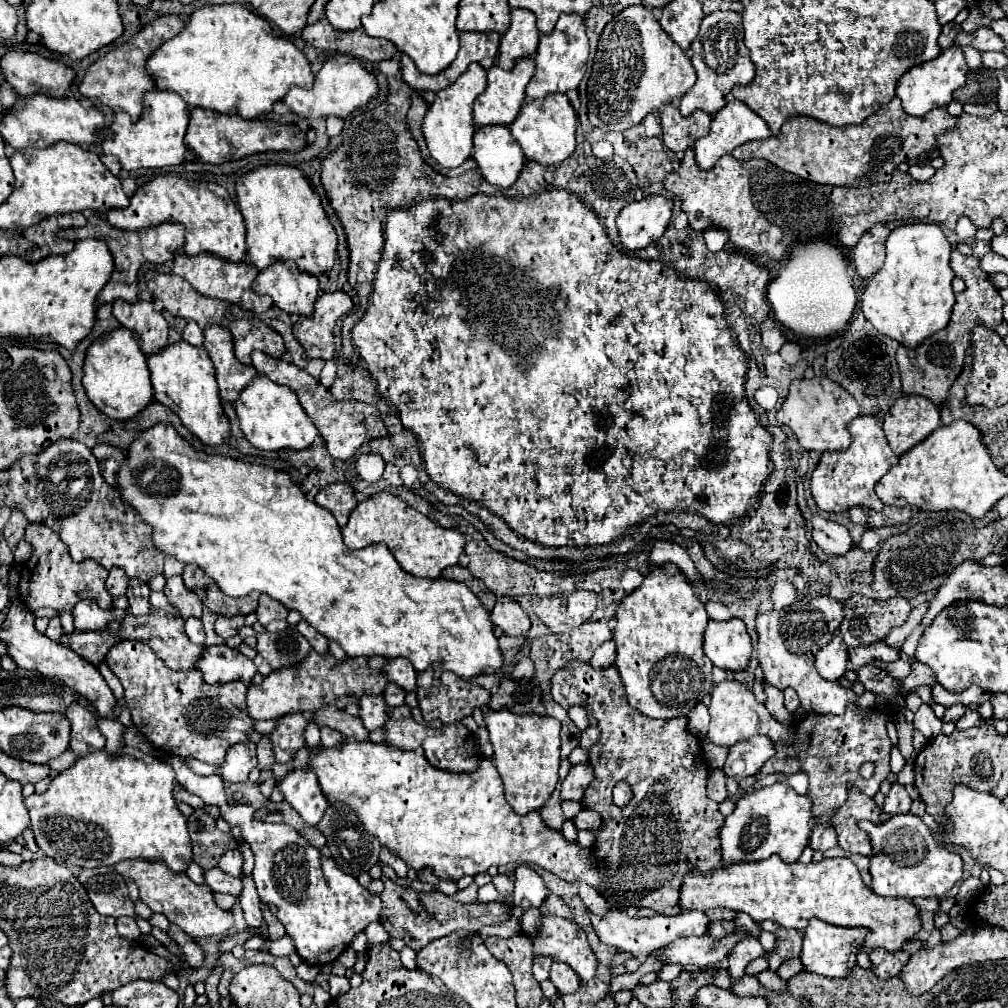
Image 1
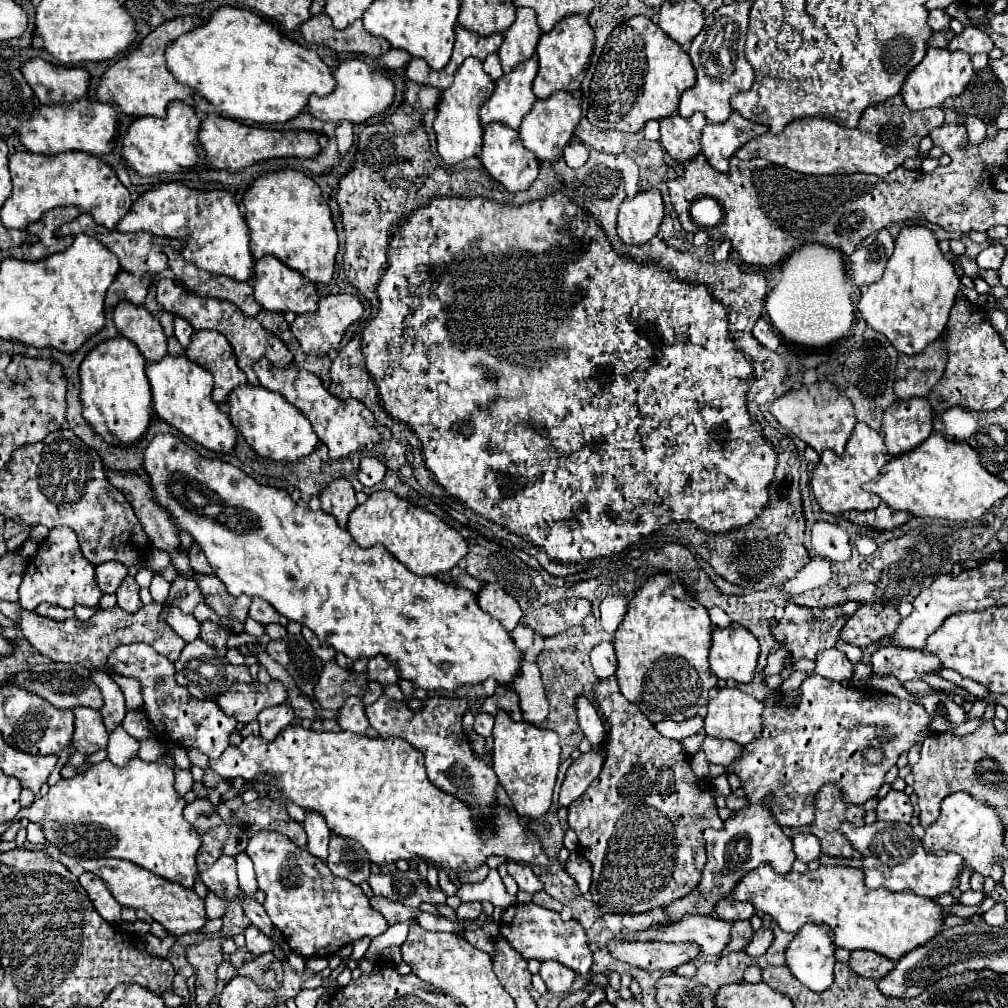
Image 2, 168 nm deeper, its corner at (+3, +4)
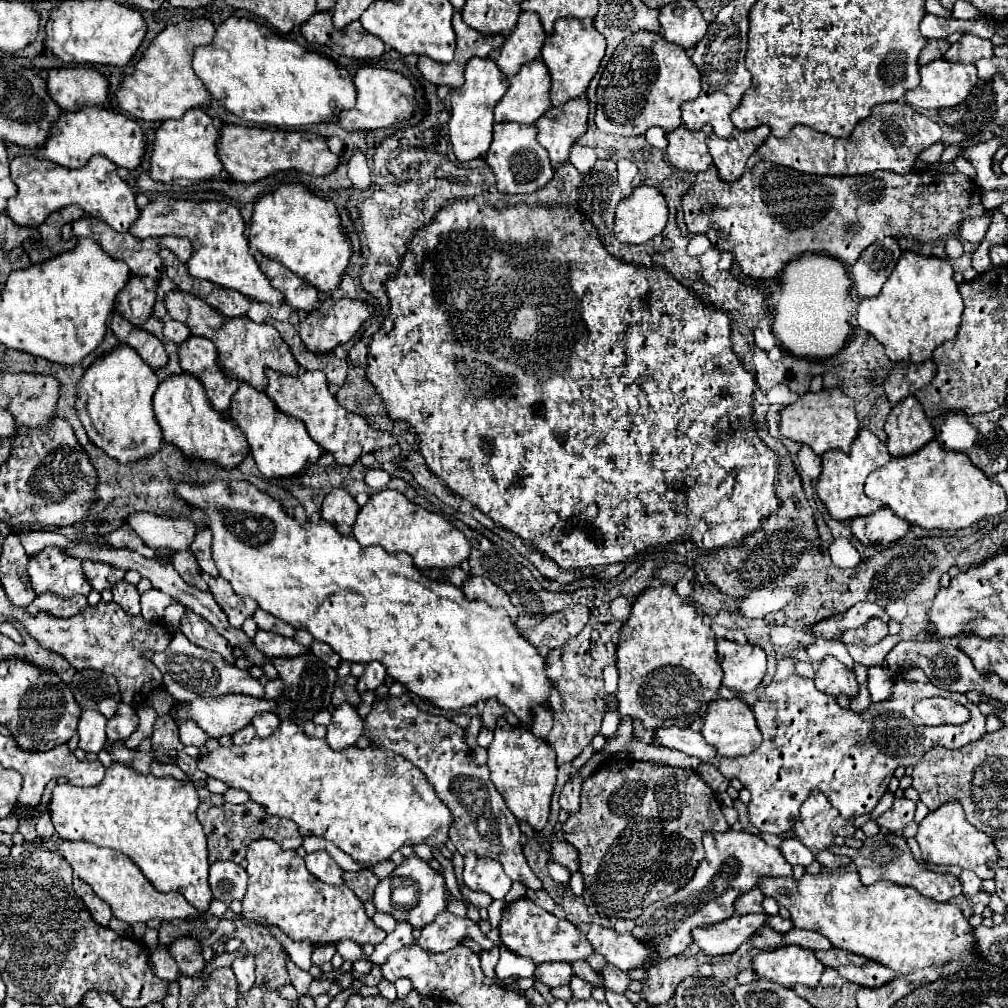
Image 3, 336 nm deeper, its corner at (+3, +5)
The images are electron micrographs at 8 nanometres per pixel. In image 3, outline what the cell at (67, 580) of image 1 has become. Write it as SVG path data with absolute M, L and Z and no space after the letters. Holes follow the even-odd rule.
M45 547L43 551L31 555L27 573L37 595L53 591L69 599L79 593L87 595L91 591L91 585L81 569L81 559L67 557L59 547Z

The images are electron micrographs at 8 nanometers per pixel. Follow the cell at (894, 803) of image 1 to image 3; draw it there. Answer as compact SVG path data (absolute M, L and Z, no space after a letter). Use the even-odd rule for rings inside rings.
M901 797L901 799L895 799L893 809L889 809L887 813L883 813L883 815L877 819L877 823L879 823L881 827L889 829L889 831L901 833L903 827L913 821L913 815L915 815L915 803L909 801L909 799L905 799L905 797Z

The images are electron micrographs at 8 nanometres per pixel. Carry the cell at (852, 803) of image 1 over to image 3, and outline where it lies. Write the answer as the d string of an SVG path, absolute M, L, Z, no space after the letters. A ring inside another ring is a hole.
M811 791L811 795L807 797L807 801L801 805L801 815L799 815L799 821L795 823L793 831L795 831L795 835L797 835L799 841L807 843L807 847L811 849L811 853L815 855L815 859L817 859L823 867L827 867L827 869L837 869L837 867L845 867L845 865L851 863L849 857L833 855L833 853L829 851L829 847L831 847L831 843L833 843L835 837L855 835L855 827L853 827L851 821L843 819L833 805L829 805L829 801L825 799L825 795L823 795L821 791Z

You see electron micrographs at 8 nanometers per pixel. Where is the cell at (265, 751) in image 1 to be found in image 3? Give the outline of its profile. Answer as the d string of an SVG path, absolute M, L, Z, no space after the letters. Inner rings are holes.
M247 725L245 729L241 729L241 731L237 731L237 733L233 735L233 745L245 745L245 743L249 743L253 737L255 737L255 727L253 727L253 725Z

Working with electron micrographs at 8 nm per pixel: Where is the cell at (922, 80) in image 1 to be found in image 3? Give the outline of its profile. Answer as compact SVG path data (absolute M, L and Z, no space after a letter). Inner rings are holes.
M939 59L921 67L921 83L905 95L911 107L941 109L959 105L977 85L977 69L973 65L949 63Z

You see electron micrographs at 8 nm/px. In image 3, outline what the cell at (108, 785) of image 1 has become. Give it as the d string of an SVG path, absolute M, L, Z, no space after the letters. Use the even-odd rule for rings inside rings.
M113 763L107 771L105 771L105 779L97 785L97 787L73 787L73 785L57 785L53 789L53 797L51 797L51 819L53 819L53 825L55 825L55 831L59 833L61 839L67 839L67 841L87 841L87 843L95 843L99 847L109 847L109 849L115 849L115 851L121 851L123 855L127 855L141 871L143 875L149 879L149 883L153 883L153 887L161 893L169 893L169 891L179 891L199 913L207 913L209 909L209 903L213 901L213 895L211 895L211 889L209 889L209 859L207 859L207 839L205 839L205 833L203 833L203 827L201 823L197 821L197 811L199 807L199 795L197 795L197 789L193 783L183 783L183 781L177 781L177 779L159 779L155 775L139 775L135 773L131 767L123 765L123 763Z

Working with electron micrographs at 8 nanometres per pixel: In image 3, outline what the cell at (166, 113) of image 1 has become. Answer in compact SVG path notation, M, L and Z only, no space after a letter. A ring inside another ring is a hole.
M189 109L181 119L165 121L155 133L155 145L151 155L151 179L161 183L177 183L181 187L211 181L221 175L223 165L217 157L219 129L203 109Z

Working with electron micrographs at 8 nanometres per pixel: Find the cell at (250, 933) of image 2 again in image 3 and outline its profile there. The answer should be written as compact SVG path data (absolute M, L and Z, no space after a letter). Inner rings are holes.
M251 955L239 957L237 961L233 961L233 973L237 977L239 983L239 997L245 997L249 993L249 989L255 985L255 961Z

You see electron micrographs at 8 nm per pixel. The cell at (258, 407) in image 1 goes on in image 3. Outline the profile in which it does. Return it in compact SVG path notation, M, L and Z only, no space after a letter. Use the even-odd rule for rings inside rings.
M239 385L237 393L231 399L229 415L245 433L259 471L269 479L299 475L305 467L313 465L321 455L321 447L309 437L305 425L299 419L277 411L275 403L251 385Z

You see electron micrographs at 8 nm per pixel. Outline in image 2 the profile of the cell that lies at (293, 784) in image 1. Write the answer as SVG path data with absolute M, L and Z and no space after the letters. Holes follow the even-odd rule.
M305 812L305 832L309 836L307 842L307 850L321 858L327 860L327 844L329 844L329 828L327 822L323 820L323 816L319 816L319 812Z

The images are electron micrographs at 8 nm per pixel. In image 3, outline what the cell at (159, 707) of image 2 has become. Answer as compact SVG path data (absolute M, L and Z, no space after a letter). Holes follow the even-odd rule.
M183 721L183 723L179 723L179 735L181 735L181 743L183 743L183 745L203 747L205 741L207 741L207 735L205 735L193 721Z

